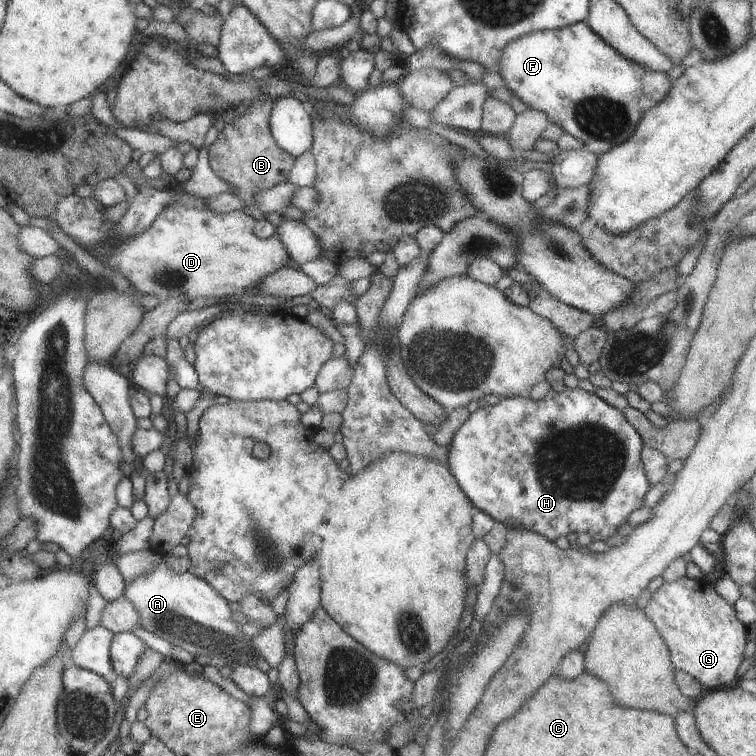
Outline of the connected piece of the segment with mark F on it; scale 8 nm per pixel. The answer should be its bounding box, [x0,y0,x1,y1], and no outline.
[497,21,672,155]

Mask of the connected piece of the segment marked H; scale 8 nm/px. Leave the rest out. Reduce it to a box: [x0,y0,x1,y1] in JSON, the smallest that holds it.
[447,387,650,542]

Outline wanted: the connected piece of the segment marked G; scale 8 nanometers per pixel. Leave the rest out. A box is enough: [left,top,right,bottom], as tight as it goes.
[641,576,750,690]

